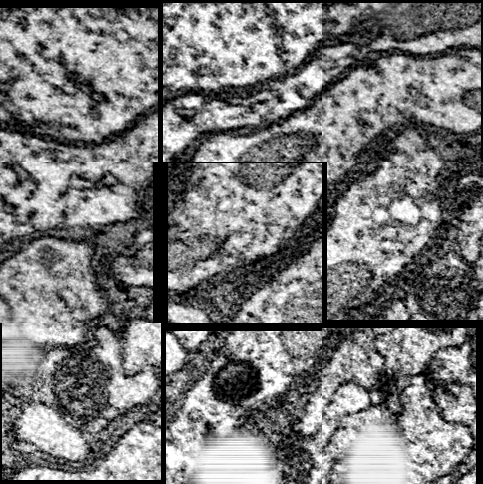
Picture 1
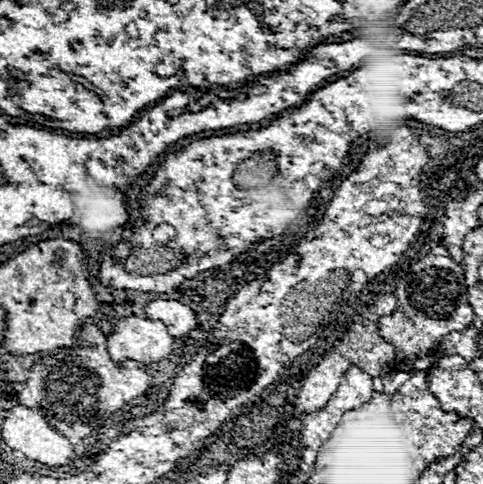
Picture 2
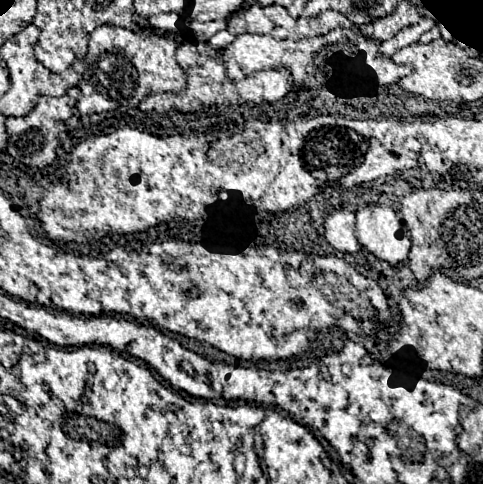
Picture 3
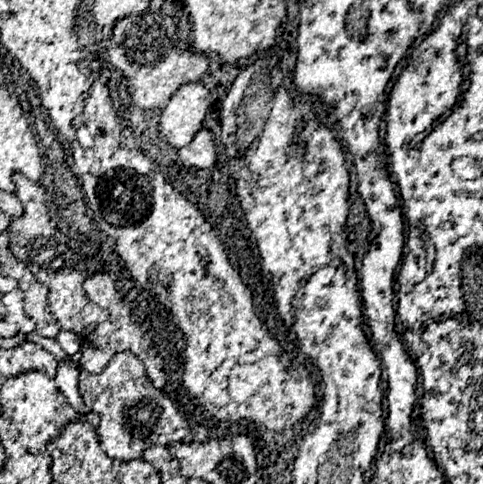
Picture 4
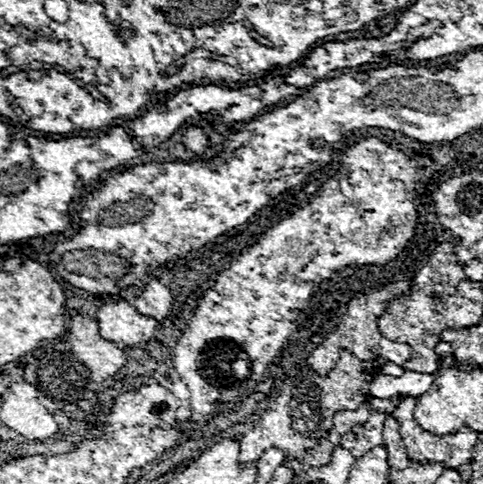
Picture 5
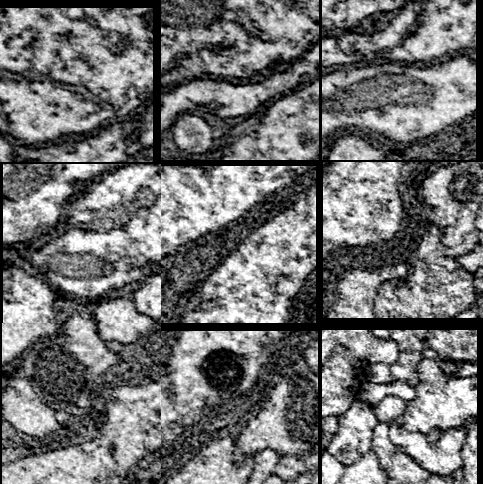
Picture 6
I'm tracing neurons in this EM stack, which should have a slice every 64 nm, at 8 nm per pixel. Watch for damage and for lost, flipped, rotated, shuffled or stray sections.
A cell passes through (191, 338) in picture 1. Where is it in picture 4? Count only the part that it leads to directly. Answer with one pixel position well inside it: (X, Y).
(200, 154)

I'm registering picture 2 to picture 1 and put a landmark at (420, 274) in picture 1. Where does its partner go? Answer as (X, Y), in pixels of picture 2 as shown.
(410, 272)

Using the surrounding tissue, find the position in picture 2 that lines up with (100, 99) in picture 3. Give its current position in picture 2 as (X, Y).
(429, 264)

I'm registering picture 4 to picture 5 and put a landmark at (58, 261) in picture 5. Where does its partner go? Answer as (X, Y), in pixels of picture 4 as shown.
(269, 53)

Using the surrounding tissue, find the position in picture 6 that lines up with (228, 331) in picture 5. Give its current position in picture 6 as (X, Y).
(230, 339)

